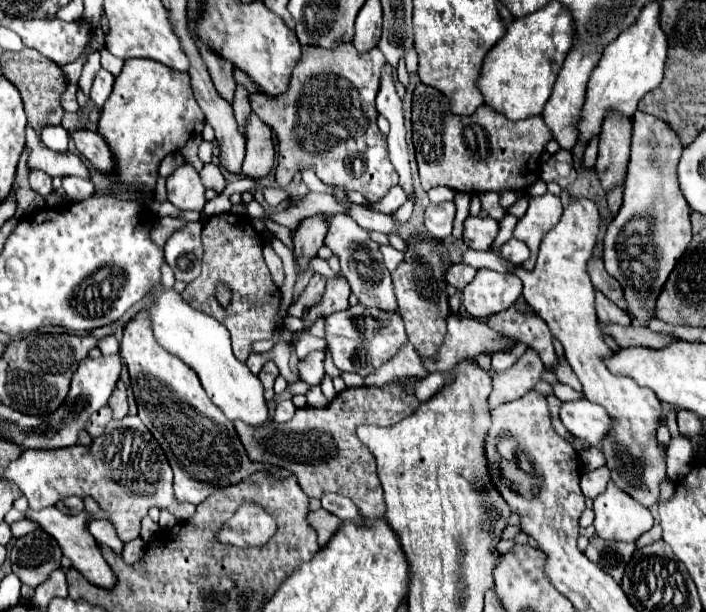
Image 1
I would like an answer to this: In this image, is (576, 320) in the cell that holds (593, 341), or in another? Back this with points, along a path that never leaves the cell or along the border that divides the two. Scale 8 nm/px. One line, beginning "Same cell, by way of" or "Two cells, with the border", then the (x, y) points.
Same cell, by way of (585, 329)

